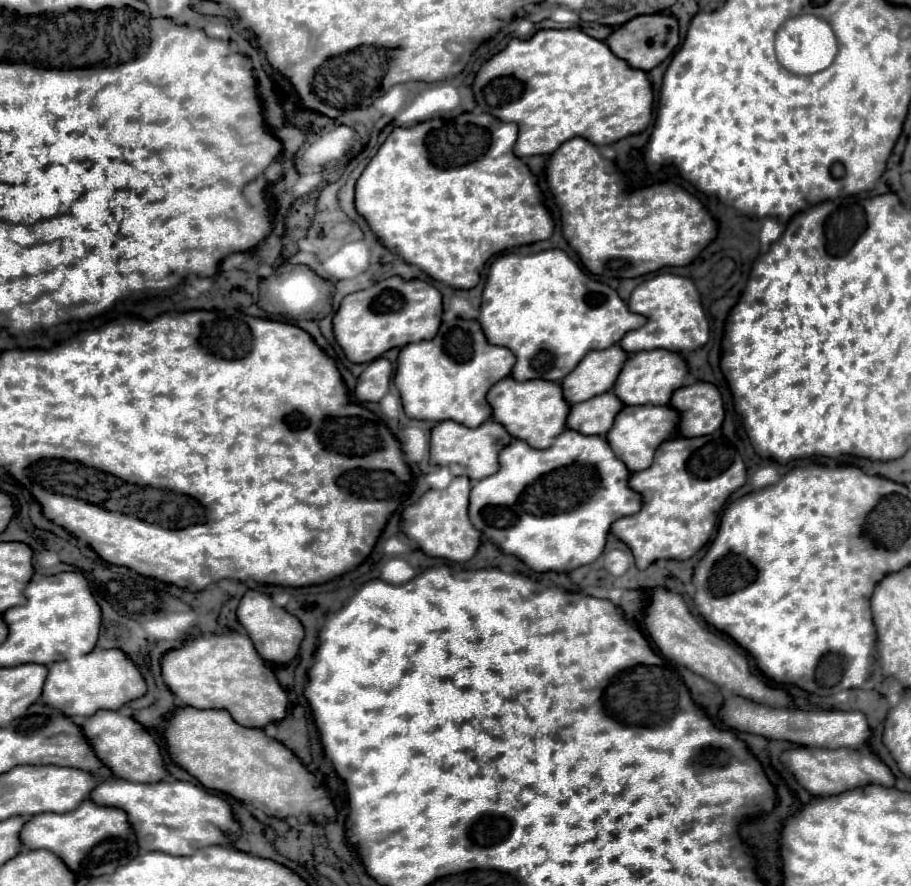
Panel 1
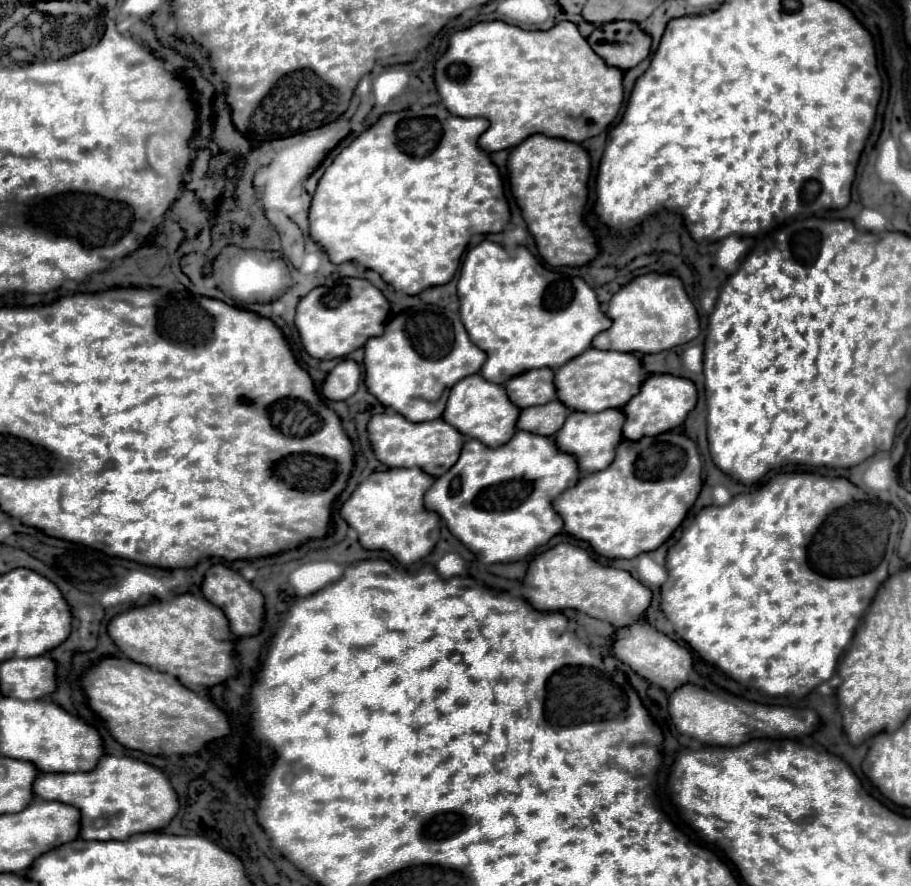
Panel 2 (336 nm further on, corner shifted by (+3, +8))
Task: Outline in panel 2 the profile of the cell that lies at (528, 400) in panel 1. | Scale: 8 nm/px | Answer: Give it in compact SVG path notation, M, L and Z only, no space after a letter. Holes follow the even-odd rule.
M469 375L461 379L457 385L451 387L445 411L441 419L449 425L453 425L463 437L473 437L481 441L487 447L499 447L511 439L511 435L517 431L515 419L519 417L519 411L503 399L503 387L495 383L487 383L481 375Z

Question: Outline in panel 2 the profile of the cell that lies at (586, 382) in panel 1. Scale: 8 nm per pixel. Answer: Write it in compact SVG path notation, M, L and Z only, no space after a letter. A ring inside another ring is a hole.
M535 369L523 375L517 375L505 383L507 397L519 409L531 405L543 405L555 399L553 371L551 369Z

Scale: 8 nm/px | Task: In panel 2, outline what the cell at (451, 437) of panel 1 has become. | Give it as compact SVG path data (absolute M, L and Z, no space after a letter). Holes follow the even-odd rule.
M379 413L367 421L369 445L375 457L387 467L419 467L431 477L443 475L455 459L459 459L459 447L463 445L463 437L455 427L447 427L443 419L411 423L399 413Z

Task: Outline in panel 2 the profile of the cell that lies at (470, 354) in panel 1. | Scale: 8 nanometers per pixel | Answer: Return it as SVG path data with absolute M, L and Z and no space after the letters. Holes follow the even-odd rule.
M325 261L321 275L329 281L335 281L337 277L361 277L375 285L389 301L405 301L405 305L397 309L387 321L385 333L381 337L369 339L363 345L365 387L383 407L393 409L413 423L433 421L439 417L439 411L443 411L443 403L447 399L443 393L459 379L479 373L479 367L483 365L483 351L479 351L479 347L467 339L467 331L463 331L463 323L459 323L459 303L455 299L455 289L449 289L451 283L441 287L439 297L433 287L421 295L407 297L403 293L395 295L395 291L383 283L375 271L369 271L357 263L331 265Z

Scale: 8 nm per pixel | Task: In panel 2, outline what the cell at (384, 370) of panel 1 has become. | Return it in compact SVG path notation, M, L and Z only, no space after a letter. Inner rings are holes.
M351 359L341 361L337 367L333 367L329 371L329 375L323 381L325 399L345 401L347 397L351 397L357 391L359 379L361 379L359 365L355 361L351 361Z

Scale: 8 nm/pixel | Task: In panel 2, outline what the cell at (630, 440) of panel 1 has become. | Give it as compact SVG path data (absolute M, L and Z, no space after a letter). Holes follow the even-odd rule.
M607 409L607 411L599 411L599 413L573 411L567 415L563 427L551 439L559 451L569 453L577 459L581 475L589 475L589 473L601 471L603 467L611 465L611 459L615 457L615 447L623 439L621 437L623 419L625 419L625 415L619 409Z

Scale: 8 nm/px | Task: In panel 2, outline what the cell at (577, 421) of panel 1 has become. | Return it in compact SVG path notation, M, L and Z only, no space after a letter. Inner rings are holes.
M559 401L545 403L543 407L525 407L519 413L517 429L543 435L543 437L551 437L565 423L567 413L569 413L567 407L563 407L563 403Z

